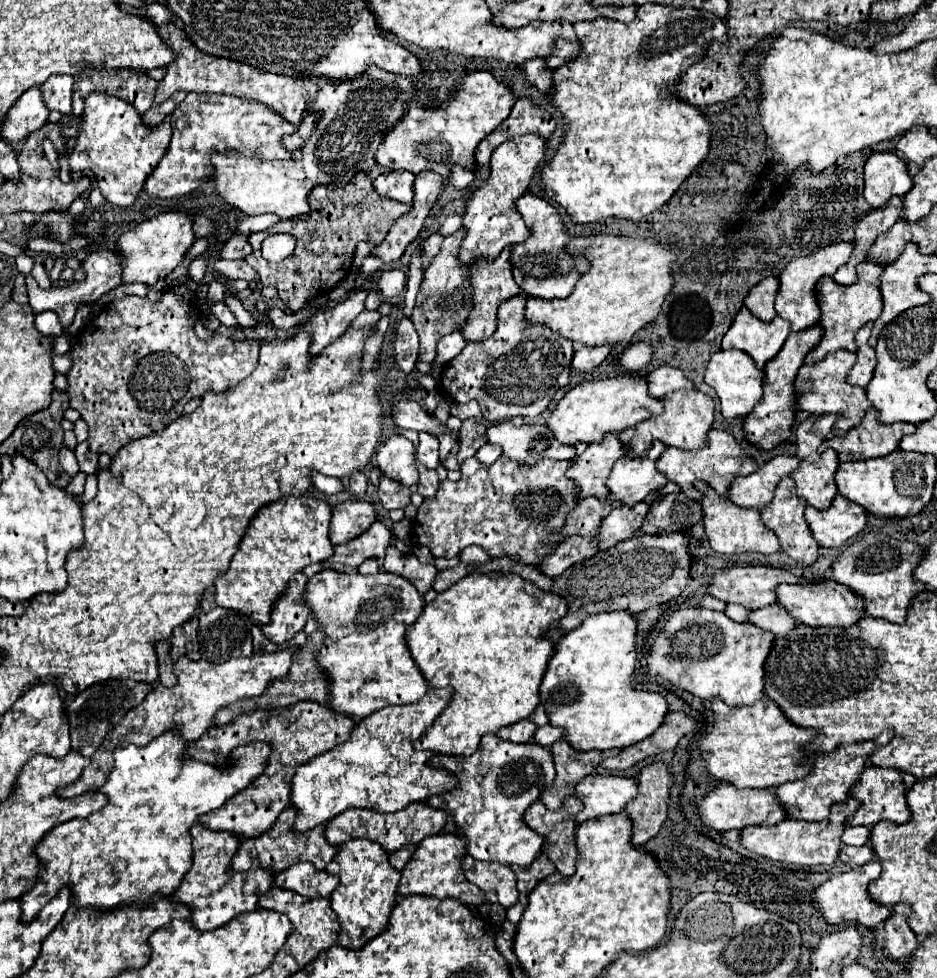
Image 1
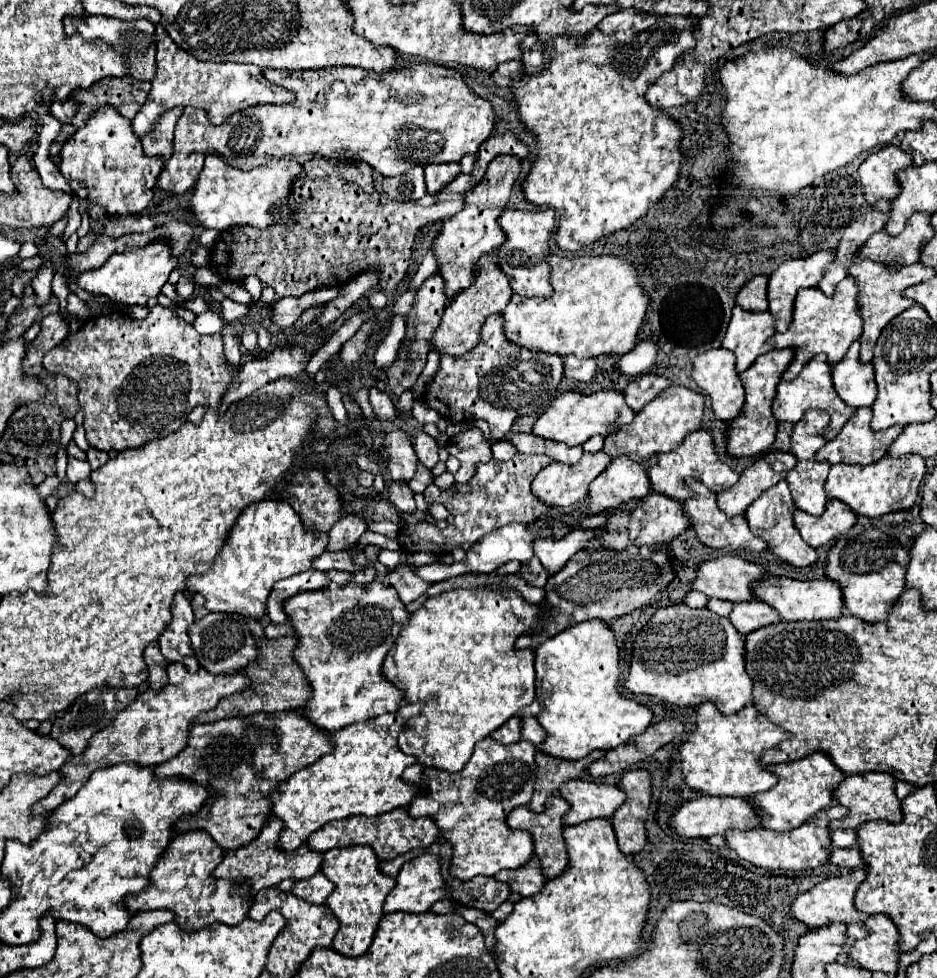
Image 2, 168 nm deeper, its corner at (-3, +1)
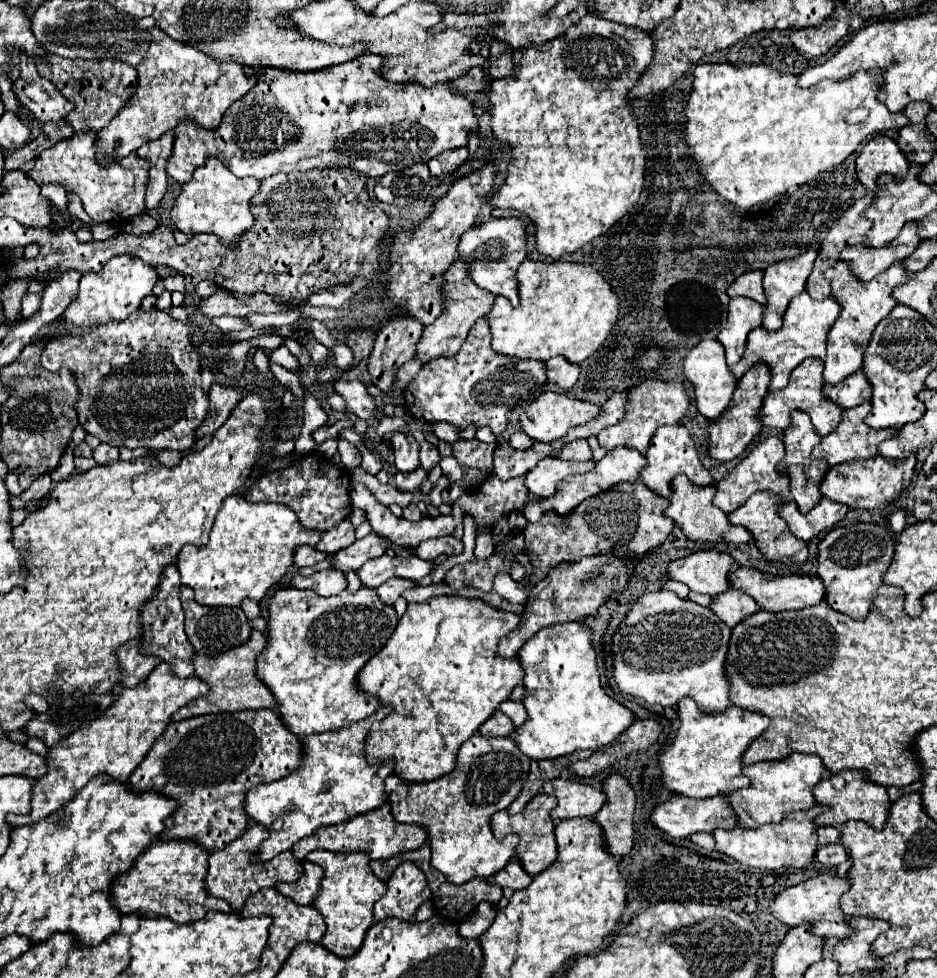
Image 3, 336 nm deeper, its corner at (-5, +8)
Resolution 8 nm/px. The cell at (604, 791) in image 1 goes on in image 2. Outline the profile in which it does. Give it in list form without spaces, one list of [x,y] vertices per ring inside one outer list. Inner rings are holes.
[[[572,779],[560,787],[560,795],[570,803],[570,811],[564,815],[566,825],[578,825],[588,819],[596,817],[606,817],[612,819],[614,811],[626,801],[626,793],[618,785],[608,785],[608,783],[596,783],[596,781],[586,781],[586,779]]]

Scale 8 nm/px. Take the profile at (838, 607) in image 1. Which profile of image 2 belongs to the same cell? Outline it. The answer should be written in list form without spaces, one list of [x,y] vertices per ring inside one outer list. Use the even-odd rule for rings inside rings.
[[[764,577],[760,583],[754,583],[754,595],[772,605],[784,621],[812,621],[812,619],[836,619],[844,611],[842,589],[832,579],[814,579],[814,581],[794,581],[788,577]]]

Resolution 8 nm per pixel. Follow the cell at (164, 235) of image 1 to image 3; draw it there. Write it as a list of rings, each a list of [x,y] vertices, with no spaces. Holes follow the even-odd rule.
[[[116,256],[106,262],[106,266],[100,272],[86,272],[80,278],[80,290],[78,296],[70,302],[70,306],[64,310],[64,314],[52,324],[42,328],[34,342],[44,340],[50,342],[58,336],[68,336],[70,328],[94,328],[112,320],[126,320],[132,312],[136,312],[146,296],[152,294],[152,288],[156,284],[158,276],[152,266],[142,264],[142,260],[134,260],[132,256]],[[68,324],[68,334],[66,334]]]

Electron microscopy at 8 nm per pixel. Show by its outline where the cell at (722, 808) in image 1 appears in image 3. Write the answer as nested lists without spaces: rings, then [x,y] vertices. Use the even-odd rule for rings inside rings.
[[[672,796],[668,802],[658,804],[650,818],[654,828],[666,832],[672,838],[686,838],[690,834],[696,832],[714,832],[716,828],[734,828],[736,820],[734,820],[734,812],[730,812],[730,808],[726,808],[726,796],[718,796],[718,798],[706,798],[706,800],[690,800],[684,796]]]

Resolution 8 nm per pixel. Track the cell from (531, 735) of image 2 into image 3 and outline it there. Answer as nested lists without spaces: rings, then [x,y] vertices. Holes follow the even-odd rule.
[[[506,700],[506,702],[502,702],[502,704],[498,706],[498,710],[500,710],[500,712],[504,712],[504,714],[514,722],[514,726],[522,726],[522,724],[526,722],[526,718],[528,718],[528,714],[526,714],[526,710],[524,710],[522,702]]]

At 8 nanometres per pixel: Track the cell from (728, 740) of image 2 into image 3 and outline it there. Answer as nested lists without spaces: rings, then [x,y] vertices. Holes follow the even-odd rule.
[[[682,698],[678,702],[678,718],[680,726],[674,742],[658,756],[662,774],[660,782],[666,790],[688,798],[710,798],[726,796],[726,792],[734,792],[750,784],[742,774],[740,758],[750,742],[770,726],[766,716],[736,706],[730,706],[720,714],[704,714],[698,712],[694,700]]]

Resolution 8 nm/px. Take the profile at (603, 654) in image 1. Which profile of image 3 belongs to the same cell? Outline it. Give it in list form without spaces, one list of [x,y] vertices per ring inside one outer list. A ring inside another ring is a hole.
[[[566,622],[542,628],[542,632],[534,634],[516,654],[522,670],[524,670],[524,698],[522,704],[528,712],[528,720],[522,726],[516,726],[512,736],[518,748],[532,760],[560,758],[572,754],[574,750],[598,750],[610,742],[614,742],[632,722],[634,714],[610,698],[600,686],[600,676],[596,670],[596,652],[590,642],[590,630],[582,622]]]

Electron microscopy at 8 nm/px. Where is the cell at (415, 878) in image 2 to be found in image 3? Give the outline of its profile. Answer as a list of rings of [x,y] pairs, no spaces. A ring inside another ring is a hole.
[[[400,864],[386,882],[386,888],[386,894],[374,906],[376,922],[384,918],[398,918],[408,922],[414,918],[418,906],[430,900],[426,876],[422,876],[414,864]]]

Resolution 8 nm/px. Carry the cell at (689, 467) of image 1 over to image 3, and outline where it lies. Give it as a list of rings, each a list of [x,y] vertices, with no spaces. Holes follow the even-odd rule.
[[[674,424],[674,426],[660,426],[650,442],[650,450],[646,454],[646,460],[648,460],[648,466],[642,468],[642,474],[640,474],[640,480],[658,496],[664,496],[664,498],[670,498],[670,480],[676,476],[676,474],[686,474],[688,480],[692,484],[698,484],[698,486],[708,486],[712,482],[712,476],[708,470],[704,470],[704,466],[700,464],[698,460],[698,454],[696,454],[696,446],[694,446],[694,440],[692,436],[688,434],[688,430],[680,424]]]

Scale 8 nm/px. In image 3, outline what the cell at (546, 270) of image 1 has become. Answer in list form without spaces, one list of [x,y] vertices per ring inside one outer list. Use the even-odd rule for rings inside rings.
[[[494,218],[472,226],[462,234],[456,250],[456,260],[468,264],[468,276],[478,288],[494,296],[504,296],[512,306],[518,306],[518,282],[514,280],[514,272],[522,260],[526,260],[526,232],[518,218]]]

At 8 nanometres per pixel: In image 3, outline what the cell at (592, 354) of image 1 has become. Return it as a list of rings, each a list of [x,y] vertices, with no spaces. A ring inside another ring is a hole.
[[[554,356],[546,362],[546,378],[562,390],[570,390],[578,380],[578,366],[562,360],[562,356]]]

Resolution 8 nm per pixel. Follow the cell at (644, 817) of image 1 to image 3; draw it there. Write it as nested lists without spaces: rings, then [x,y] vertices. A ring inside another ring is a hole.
[[[620,774],[608,776],[602,784],[602,790],[606,794],[606,802],[602,810],[596,814],[594,822],[602,826],[602,832],[606,836],[604,838],[606,852],[612,854],[614,858],[622,858],[630,854],[630,848],[634,846],[632,816],[636,796],[628,780],[622,778]]]

